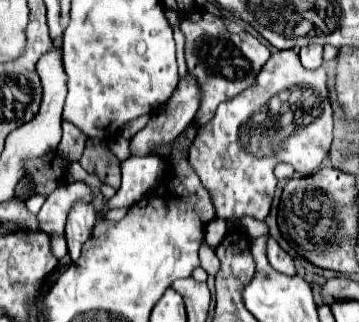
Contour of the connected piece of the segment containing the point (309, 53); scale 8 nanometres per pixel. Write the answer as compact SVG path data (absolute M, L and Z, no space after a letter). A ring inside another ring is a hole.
M308 45L300 49L300 61L304 67L320 67L322 63L322 45Z

